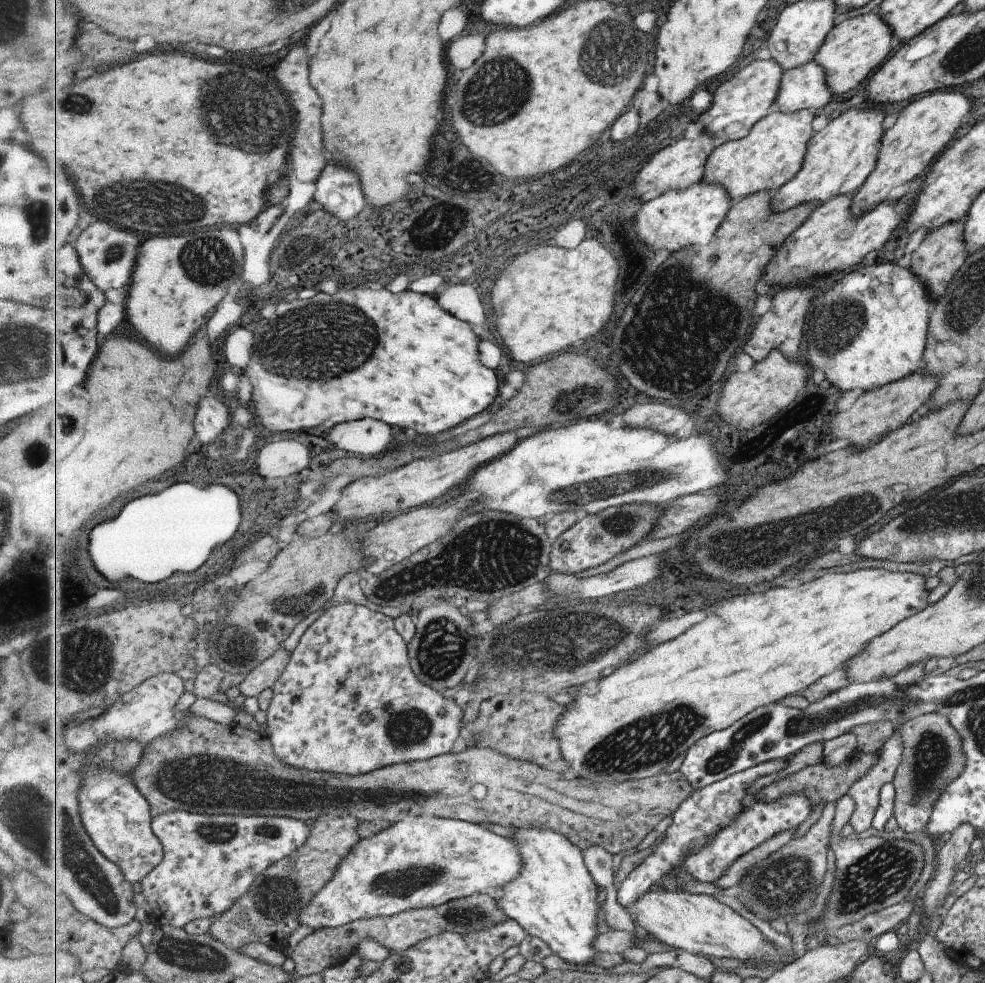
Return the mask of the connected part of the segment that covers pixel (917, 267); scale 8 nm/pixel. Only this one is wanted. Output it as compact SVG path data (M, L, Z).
M964 220L958 223L948 223L934 229L926 235L921 244L912 253L910 272L915 274L922 284L925 284L929 296L933 302L945 294L954 275L962 268L967 259L968 252L965 250L963 239Z

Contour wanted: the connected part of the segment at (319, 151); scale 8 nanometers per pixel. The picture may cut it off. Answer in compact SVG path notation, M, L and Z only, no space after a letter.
M292 44L292 52L288 53L286 60L278 66L276 76L288 92L294 110L298 114L298 132L294 138L294 144L290 146L290 172L291 176L298 177L304 182L317 182L320 175L323 174L328 164L326 156L326 144L324 144L324 130L322 130L322 116L324 116L324 100L322 96L314 90L310 82L310 56L308 56L308 46L306 44Z

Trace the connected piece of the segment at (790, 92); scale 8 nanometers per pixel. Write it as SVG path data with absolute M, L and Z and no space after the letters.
M812 61L807 65L785 72L774 108L794 114L798 111L829 109L833 93L825 83L824 69Z

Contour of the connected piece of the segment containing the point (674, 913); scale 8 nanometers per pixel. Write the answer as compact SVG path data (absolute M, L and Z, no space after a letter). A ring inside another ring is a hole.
M650 889L635 903L624 909L631 915L636 925L645 933L656 936L662 943L691 953L752 960L764 958L767 965L784 961L792 953L778 949L764 940L764 933L756 928L748 918L720 902L712 895L691 893L685 890Z

